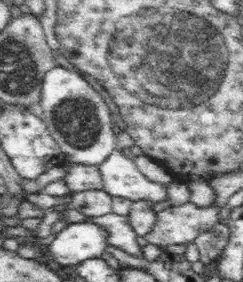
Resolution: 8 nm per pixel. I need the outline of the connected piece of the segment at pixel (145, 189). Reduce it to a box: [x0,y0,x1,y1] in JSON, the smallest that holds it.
[98,148,166,202]

